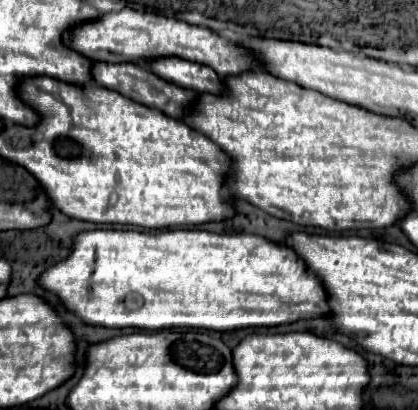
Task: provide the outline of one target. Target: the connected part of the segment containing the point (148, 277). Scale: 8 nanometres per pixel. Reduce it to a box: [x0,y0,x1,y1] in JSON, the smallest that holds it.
[38,230,326,330]

